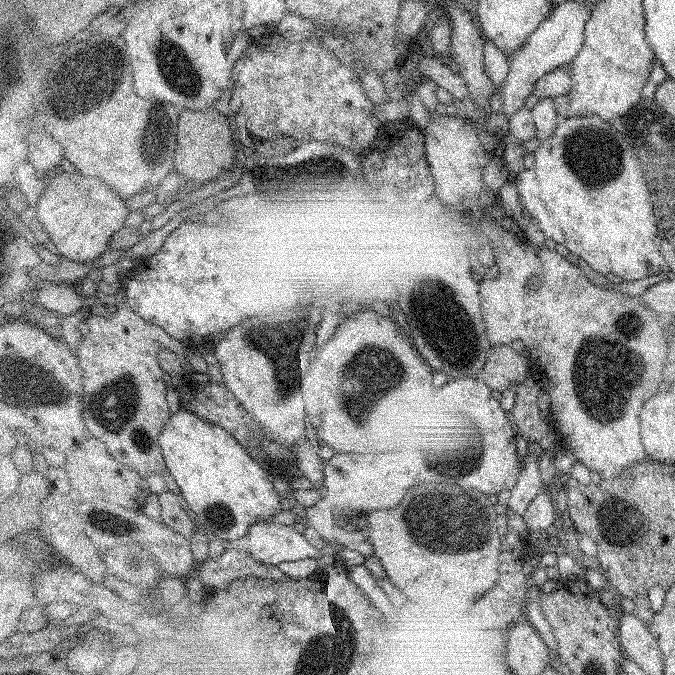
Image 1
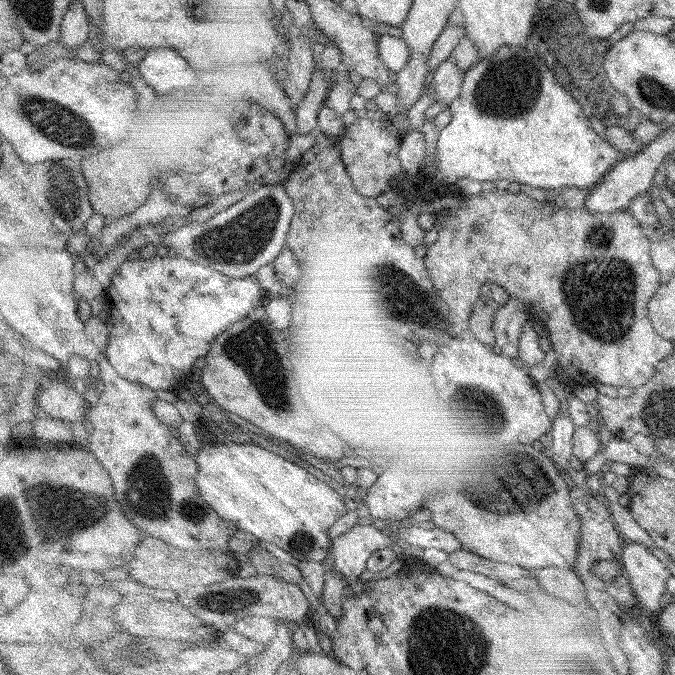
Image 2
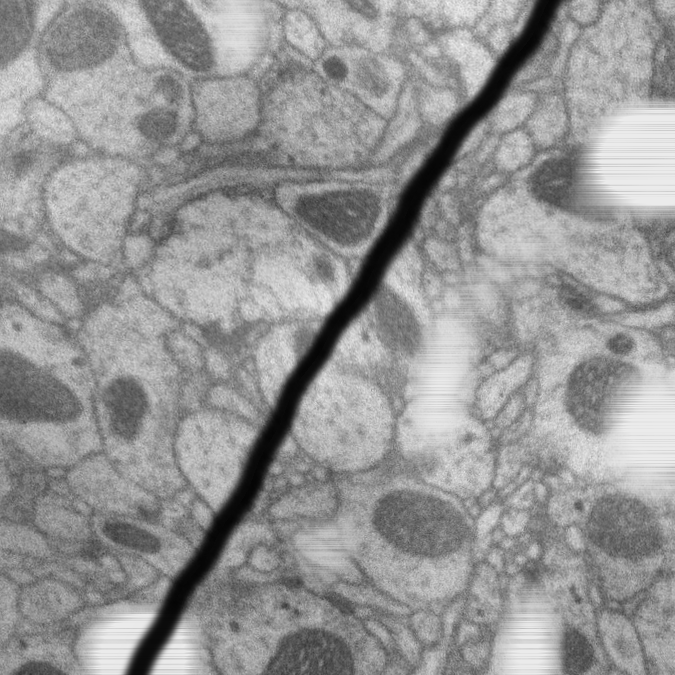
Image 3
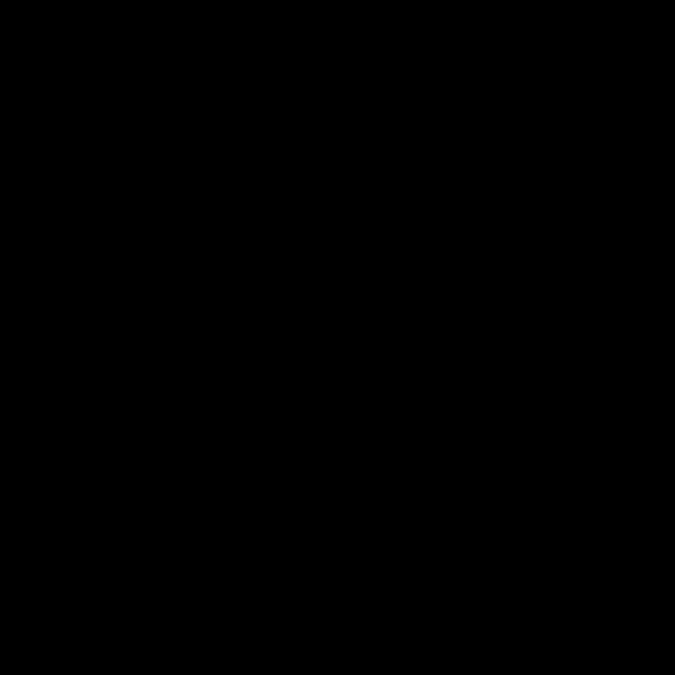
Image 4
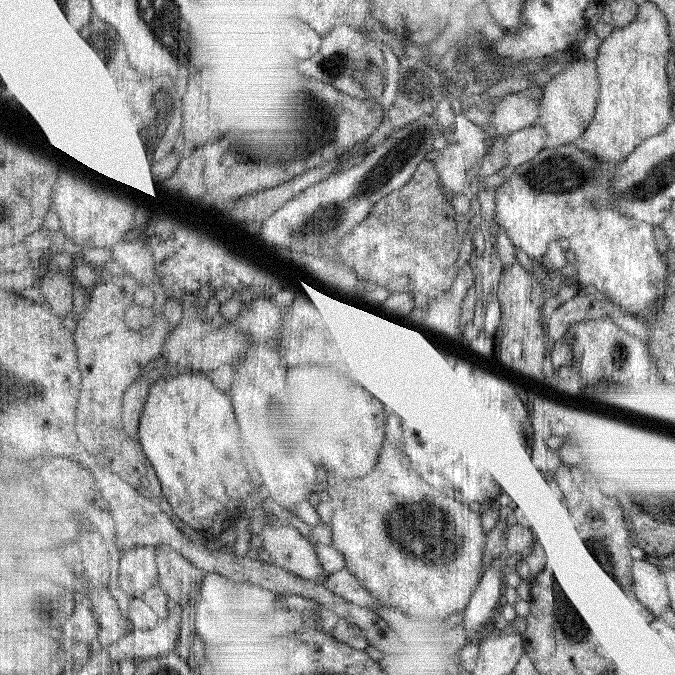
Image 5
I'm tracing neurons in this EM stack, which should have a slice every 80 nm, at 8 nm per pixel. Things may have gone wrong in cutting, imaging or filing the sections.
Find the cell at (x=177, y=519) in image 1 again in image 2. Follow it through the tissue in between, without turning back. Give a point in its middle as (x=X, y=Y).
(x=264, y=560)

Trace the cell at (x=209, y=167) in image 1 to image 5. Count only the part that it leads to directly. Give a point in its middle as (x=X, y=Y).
(x=214, y=103)

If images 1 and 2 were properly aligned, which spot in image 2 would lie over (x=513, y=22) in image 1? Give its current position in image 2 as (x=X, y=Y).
(x=393, y=2)

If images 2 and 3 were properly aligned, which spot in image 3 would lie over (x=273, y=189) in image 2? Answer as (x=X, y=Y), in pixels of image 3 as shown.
(x=374, y=192)

